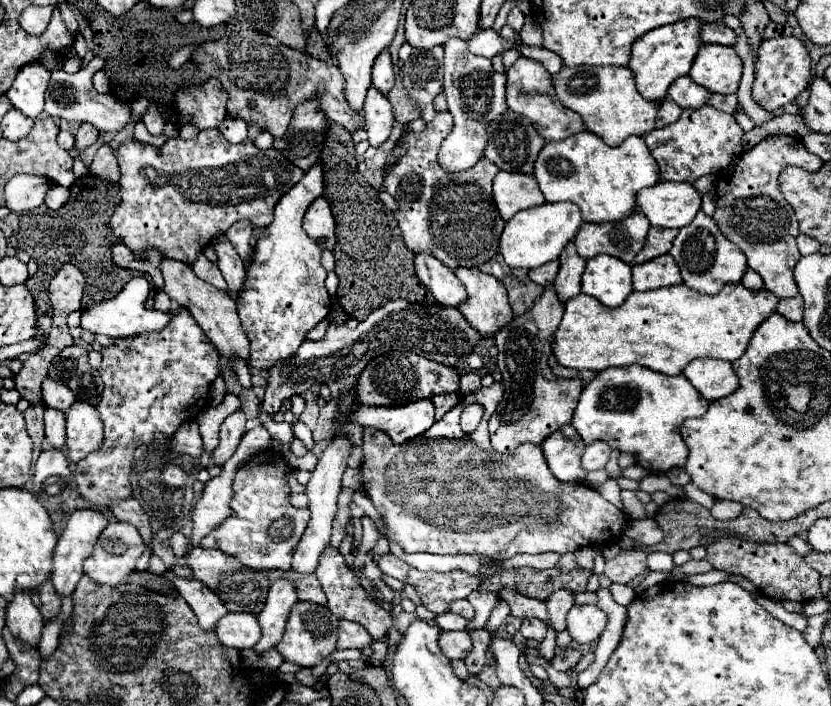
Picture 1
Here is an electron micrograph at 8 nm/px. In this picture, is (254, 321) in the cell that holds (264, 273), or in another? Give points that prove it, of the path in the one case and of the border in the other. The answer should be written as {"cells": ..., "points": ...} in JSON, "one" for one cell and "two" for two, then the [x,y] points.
{"cells":"one","points":[[263,316]]}

